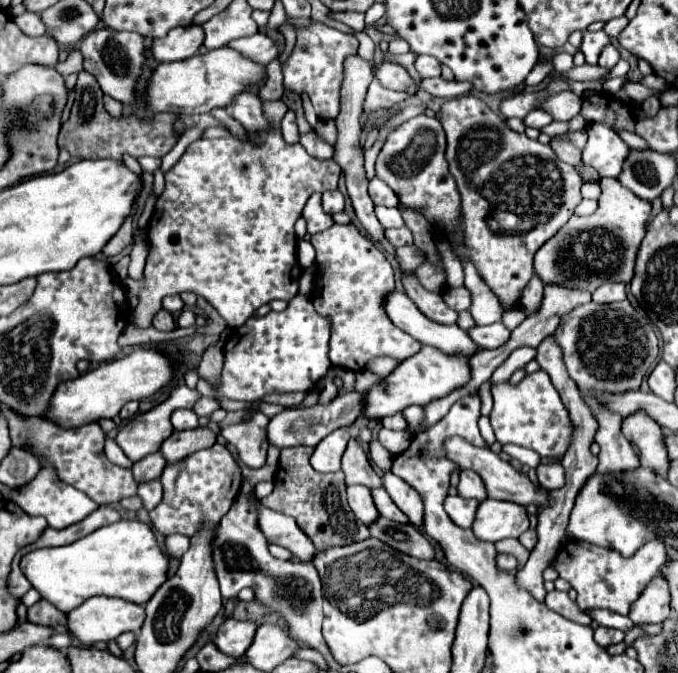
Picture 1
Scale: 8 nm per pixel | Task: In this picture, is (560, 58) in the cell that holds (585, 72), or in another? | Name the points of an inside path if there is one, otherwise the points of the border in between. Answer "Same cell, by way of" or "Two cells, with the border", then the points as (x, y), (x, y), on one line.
Two cells, with the border (559, 74), (566, 72), (567, 70), (570, 70), (574, 66)

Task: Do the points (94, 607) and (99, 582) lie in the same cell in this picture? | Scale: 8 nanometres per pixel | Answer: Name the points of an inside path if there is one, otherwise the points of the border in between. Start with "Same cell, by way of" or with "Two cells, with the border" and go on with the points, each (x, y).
Two cells, with the border (67, 613), (72, 612), (75, 608), (81, 606), (85, 600), (93, 596), (110, 596), (145, 605)

